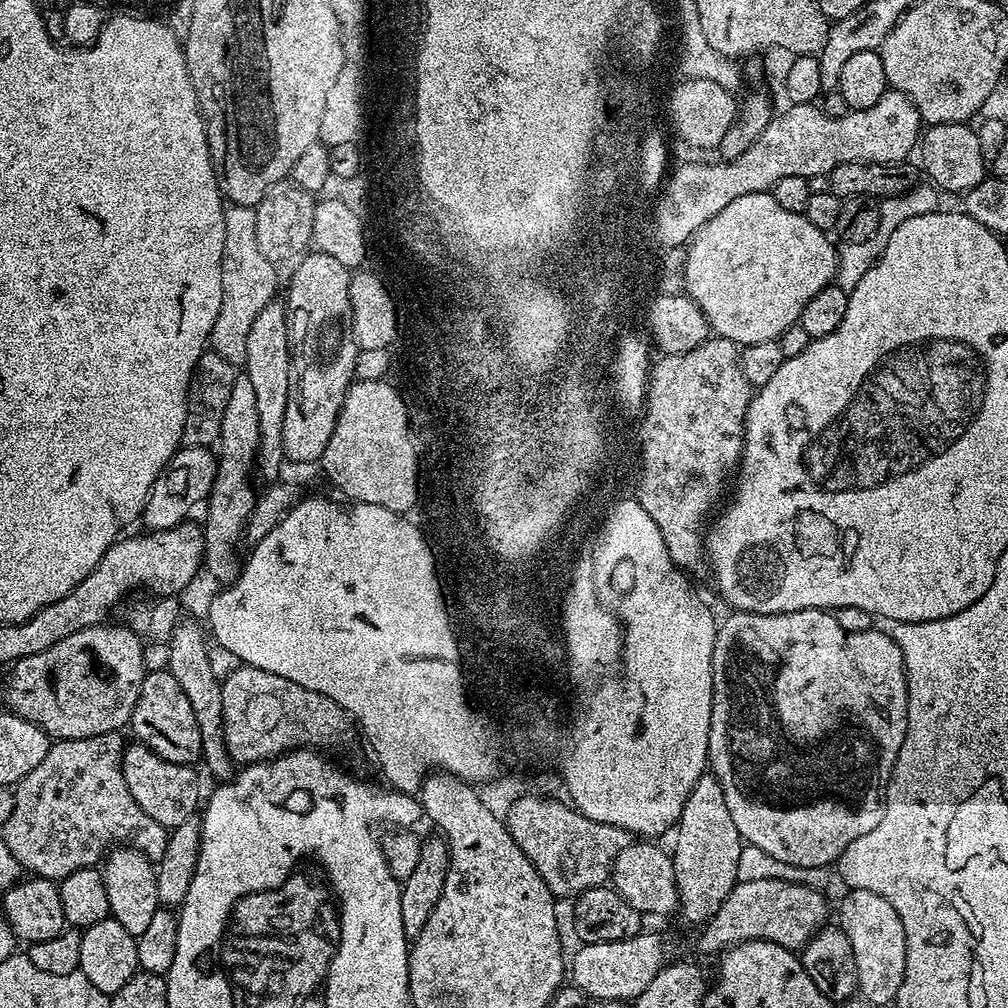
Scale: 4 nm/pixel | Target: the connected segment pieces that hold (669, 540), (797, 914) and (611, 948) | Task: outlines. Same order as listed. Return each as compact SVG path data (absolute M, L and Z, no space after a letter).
M713 335L694 350L659 359L650 368L647 400L638 424L642 467L636 499L658 522L670 558L685 573L693 574L706 564L706 521L713 515L712 507L719 502L728 475L730 480L740 463L744 419L754 389L742 374L740 348L721 336Z
M741 879L712 919L703 925L701 932L704 933L697 938L696 948L700 952L720 954L745 940L769 940L784 948L800 950L825 927L827 916L828 904L816 888L795 884L792 880Z
M641 930L625 940L581 944L570 956L570 980L587 996L599 1000L631 1002L654 982L654 978L669 963L668 944L656 932Z

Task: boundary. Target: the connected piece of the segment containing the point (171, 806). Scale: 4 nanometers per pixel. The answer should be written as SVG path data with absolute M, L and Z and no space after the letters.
M139 742L129 743L124 750L124 777L134 802L138 802L151 823L165 830L173 830L197 815L202 796L200 800L200 780L196 770L186 764L166 762Z

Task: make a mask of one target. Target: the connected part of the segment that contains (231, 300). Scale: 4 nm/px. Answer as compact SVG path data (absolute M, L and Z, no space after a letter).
M225 207L224 225L226 226L226 238L224 239L224 261L222 262L222 290L225 294L222 310L218 310L218 322L214 322L210 348L234 366L240 366L244 363L246 334L256 314L261 312L273 299L272 279L275 278L278 268L264 257L262 250L258 250L255 208Z

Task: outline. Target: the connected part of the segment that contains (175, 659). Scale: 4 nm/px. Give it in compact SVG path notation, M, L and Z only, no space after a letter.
M186 615L180 618L174 626L173 636L167 642L168 667L167 671L174 677L178 686L182 686L182 694L190 698L190 707L194 710L194 718L198 721L200 731L200 754L203 763L208 763L208 768L216 778L228 778L233 775L234 761L228 752L228 743L224 737L224 715L222 714L222 681L216 677L210 666L210 644L206 639L206 628L194 617Z

